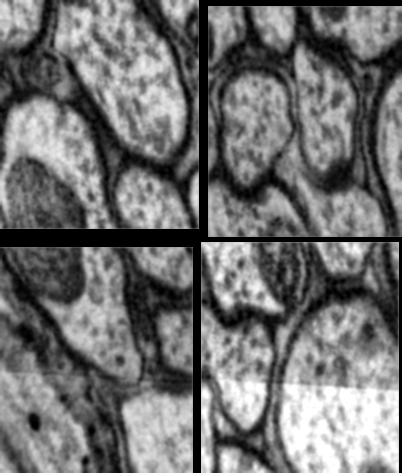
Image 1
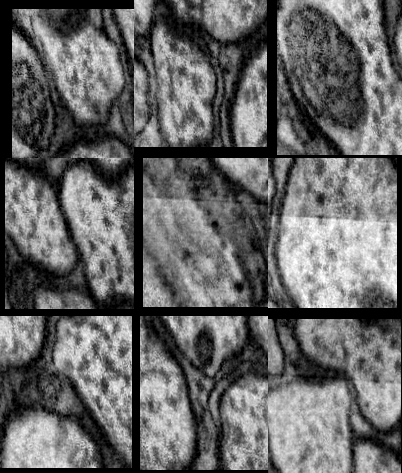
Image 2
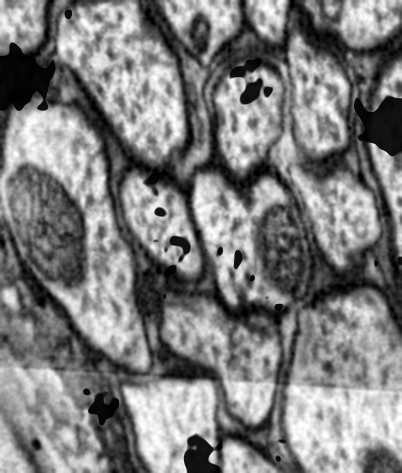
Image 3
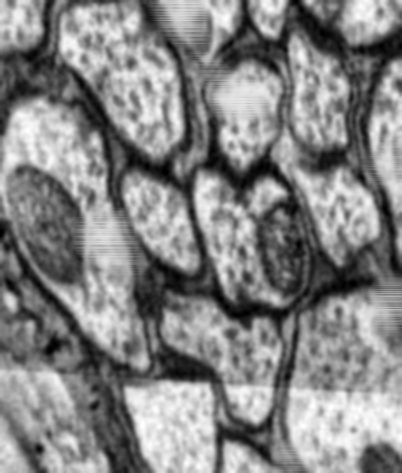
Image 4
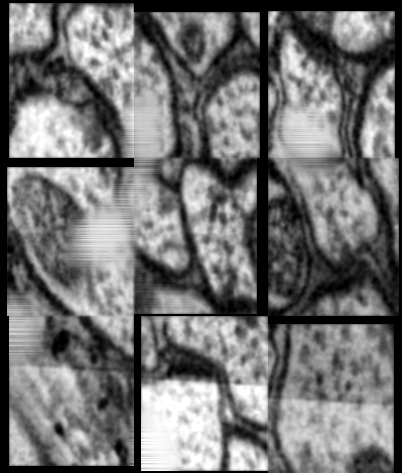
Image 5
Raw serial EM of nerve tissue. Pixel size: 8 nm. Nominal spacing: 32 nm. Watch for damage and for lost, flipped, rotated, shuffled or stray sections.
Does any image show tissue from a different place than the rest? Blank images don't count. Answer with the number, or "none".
none

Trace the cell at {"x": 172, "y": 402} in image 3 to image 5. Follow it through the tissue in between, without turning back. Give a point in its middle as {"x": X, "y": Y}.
{"x": 180, "y": 417}

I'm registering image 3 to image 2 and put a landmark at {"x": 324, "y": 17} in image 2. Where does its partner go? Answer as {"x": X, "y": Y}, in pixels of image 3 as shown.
{"x": 48, "y": 178}

